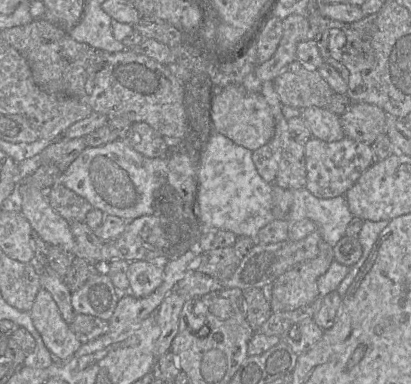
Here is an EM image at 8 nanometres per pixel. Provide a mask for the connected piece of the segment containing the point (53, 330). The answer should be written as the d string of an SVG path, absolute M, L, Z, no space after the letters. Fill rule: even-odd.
M41 288L36 295L30 316L47 349L55 360L70 360L82 343L62 317L52 295Z

